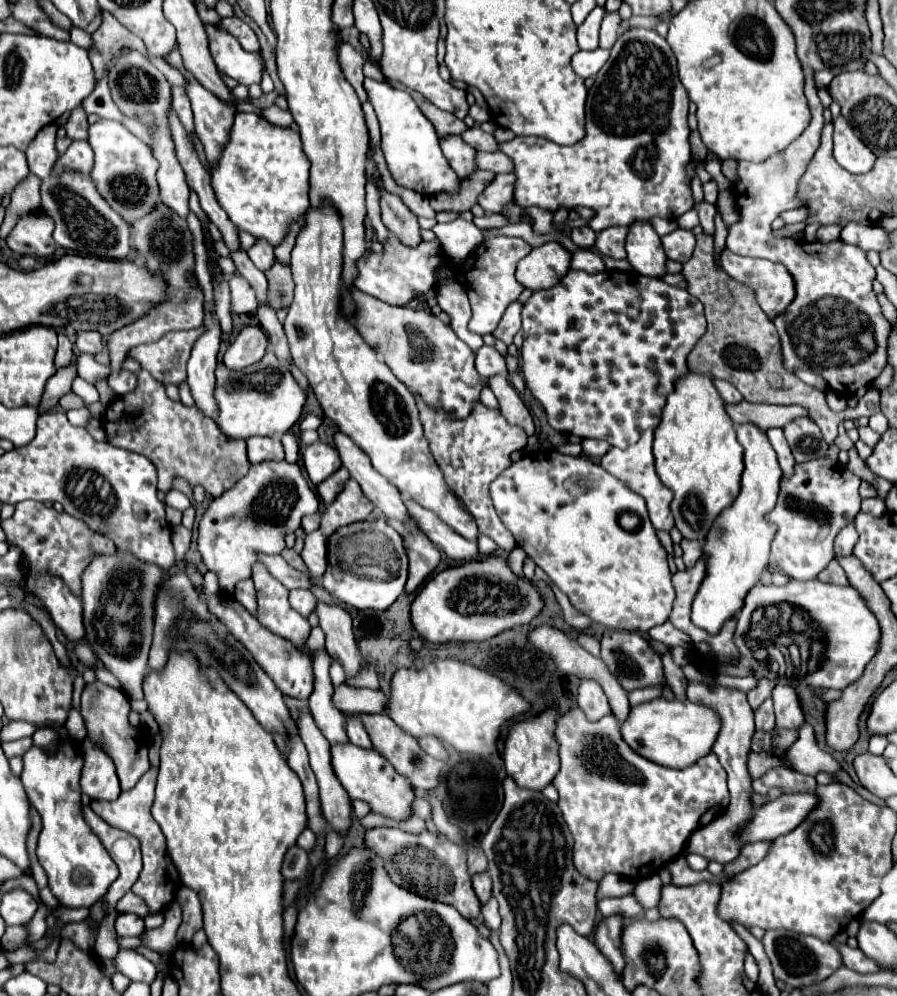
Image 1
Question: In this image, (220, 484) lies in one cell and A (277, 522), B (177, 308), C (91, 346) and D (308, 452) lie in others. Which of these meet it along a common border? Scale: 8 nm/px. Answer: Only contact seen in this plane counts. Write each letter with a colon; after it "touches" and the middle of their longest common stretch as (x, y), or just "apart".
A: touches (234, 485)
B: touches (132, 389)
C: apart
D: apart

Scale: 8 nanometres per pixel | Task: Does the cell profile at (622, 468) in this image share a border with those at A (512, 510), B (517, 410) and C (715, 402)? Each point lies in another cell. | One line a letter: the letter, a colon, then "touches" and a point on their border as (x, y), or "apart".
A: touches (631, 491)
B: apart
C: touches (661, 480)

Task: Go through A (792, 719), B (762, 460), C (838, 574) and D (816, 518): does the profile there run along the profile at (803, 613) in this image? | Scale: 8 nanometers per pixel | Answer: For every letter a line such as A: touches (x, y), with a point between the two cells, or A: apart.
A: touches (786, 684)
B: touches (745, 597)
C: touches (831, 583)
D: touches (803, 580)

